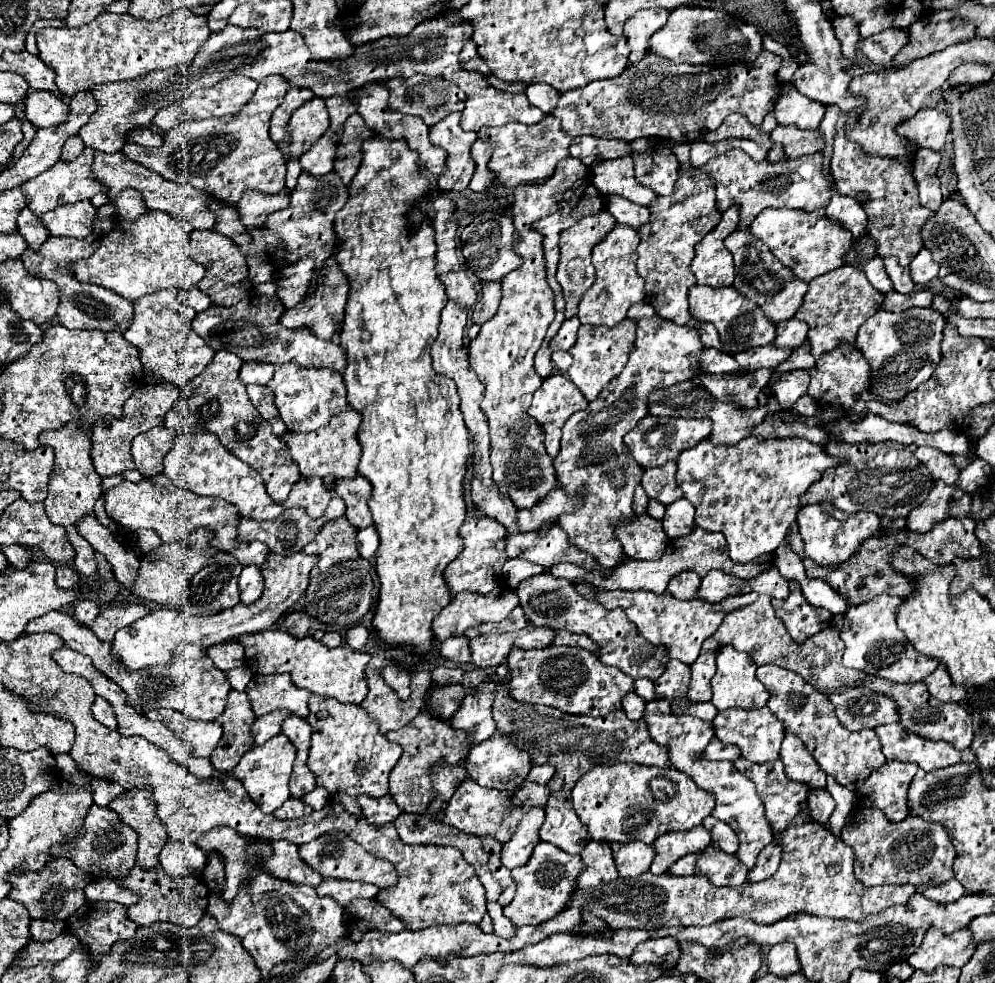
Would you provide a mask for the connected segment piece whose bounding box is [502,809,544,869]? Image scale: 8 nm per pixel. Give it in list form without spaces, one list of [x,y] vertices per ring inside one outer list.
[[[534,809],[518,823],[518,833],[502,847],[502,865],[508,869],[526,865],[534,847],[540,843],[540,827],[544,821],[544,809]]]

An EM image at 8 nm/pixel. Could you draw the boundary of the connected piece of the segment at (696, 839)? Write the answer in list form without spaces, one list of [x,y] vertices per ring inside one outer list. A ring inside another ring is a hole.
[[[702,825],[682,831],[682,833],[666,833],[666,837],[658,837],[658,841],[654,841],[654,847],[658,849],[658,853],[656,853],[656,859],[652,861],[650,871],[654,875],[662,875],[680,857],[684,857],[688,853],[704,851],[710,843],[712,843],[710,833]]]

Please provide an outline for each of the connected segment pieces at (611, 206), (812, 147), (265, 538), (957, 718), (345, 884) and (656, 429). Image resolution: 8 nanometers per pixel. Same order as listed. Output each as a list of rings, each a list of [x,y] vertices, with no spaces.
[[[608,195],[606,197],[606,209],[616,217],[618,223],[632,225],[634,229],[642,227],[650,219],[648,207],[636,205],[636,203],[632,203],[632,201],[628,201],[626,197],[620,197],[620,195]]]
[[[778,125],[770,133],[770,139],[774,143],[784,143],[788,159],[812,155],[812,153],[822,151],[822,147],[824,147],[824,137],[818,129],[816,131],[804,131],[804,129],[798,129],[796,125],[786,125],[786,127]]]
[[[324,477],[324,487],[332,493],[332,499],[330,499],[330,505],[326,507],[324,515],[314,519],[310,517],[302,507],[290,507],[290,509],[284,509],[284,513],[276,519],[276,521],[256,521],[256,519],[242,519],[240,525],[238,525],[238,531],[240,531],[240,537],[242,541],[262,541],[270,547],[272,553],[278,553],[278,555],[292,555],[292,553],[298,553],[302,551],[304,545],[308,545],[316,533],[322,529],[322,525],[326,525],[328,521],[332,519],[338,519],[344,515],[346,511],[346,505],[344,501],[338,497],[338,493],[334,493],[334,483],[336,483],[336,477]]]
[[[922,681],[918,683],[910,683],[910,685],[898,685],[898,683],[892,683],[892,691],[890,695],[898,701],[900,709],[902,709],[902,717],[900,717],[900,723],[922,735],[922,737],[930,737],[934,741],[942,739],[942,741],[948,741],[950,745],[954,745],[956,749],[966,749],[970,747],[972,743],[972,737],[974,737],[974,731],[972,731],[972,719],[970,719],[970,713],[958,705],[958,703],[942,703],[934,697],[930,697],[926,685]]]
[[[324,879],[322,885],[316,889],[318,895],[328,895],[338,901],[342,907],[348,907],[354,899],[376,899],[378,887],[362,881],[338,881],[338,879]]]
[[[644,417],[642,421],[638,421],[636,429],[630,431],[630,435],[626,435],[626,445],[630,449],[630,453],[634,455],[634,459],[638,461],[640,467],[658,467],[664,465],[668,461],[676,461],[680,457],[682,451],[692,449],[694,445],[698,445],[700,441],[708,439],[712,431],[710,421],[706,419],[678,419],[678,417]]]

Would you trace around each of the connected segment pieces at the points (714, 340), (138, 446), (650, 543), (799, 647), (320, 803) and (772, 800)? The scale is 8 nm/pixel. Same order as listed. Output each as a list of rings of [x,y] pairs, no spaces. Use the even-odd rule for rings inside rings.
[[[706,323],[702,327],[702,343],[704,347],[714,347],[714,349],[722,349],[722,343],[720,343],[720,335],[718,331],[714,329],[712,323]]]
[[[160,425],[160,427],[154,427],[154,429],[138,435],[132,441],[132,457],[134,457],[136,469],[144,477],[162,473],[162,469],[164,469],[162,461],[174,445],[174,435],[176,435],[176,431]]]
[[[648,515],[638,517],[634,525],[618,525],[618,541],[622,541],[626,557],[640,561],[658,561],[668,547],[662,523]]]
[[[764,593],[758,597],[758,601],[754,605],[748,605],[746,609],[740,609],[738,613],[730,613],[730,617],[726,617],[726,621],[720,625],[718,633],[714,633],[714,637],[708,637],[704,641],[700,657],[690,665],[692,679],[690,679],[688,693],[686,693],[690,701],[698,703],[698,701],[712,699],[712,691],[708,691],[708,687],[710,687],[710,679],[714,677],[714,671],[716,671],[716,651],[724,645],[732,645],[736,651],[748,653],[758,665],[774,663],[782,669],[794,671],[800,677],[804,677],[814,689],[818,689],[820,693],[826,693],[826,695],[838,691],[838,683],[850,683],[856,679],[856,671],[846,671],[846,675],[842,675],[842,671],[840,671],[840,667],[844,667],[842,665],[844,645],[840,639],[840,631],[836,627],[822,629],[822,633],[816,633],[806,643],[796,643],[790,637],[784,623],[774,615],[772,595]]]
[[[317,786],[312,793],[304,795],[302,801],[306,805],[310,805],[313,810],[320,810],[324,805],[327,805],[330,801],[330,793],[323,787]]]
[[[740,757],[740,759],[738,759],[734,765],[736,765],[736,769],[738,769],[738,771],[742,771],[742,773],[744,773],[744,775],[746,775],[750,781],[754,781],[754,785],[756,785],[756,791],[758,791],[758,797],[764,801],[764,807],[766,807],[766,817],[768,817],[768,821],[770,821],[770,825],[772,825],[774,833],[779,831],[778,836],[780,836],[780,833],[784,831],[784,827],[786,827],[786,825],[788,825],[788,823],[790,823],[790,821],[792,821],[792,819],[794,819],[798,813],[806,813],[806,811],[808,811],[808,805],[806,805],[806,793],[808,793],[808,785],[800,785],[800,783],[796,783],[796,781],[790,781],[790,779],[786,777],[786,773],[784,773],[784,763],[782,763],[782,761],[774,761],[774,763],[762,763],[762,765],[758,765],[758,763],[752,763],[752,761],[748,761],[748,759]]]

